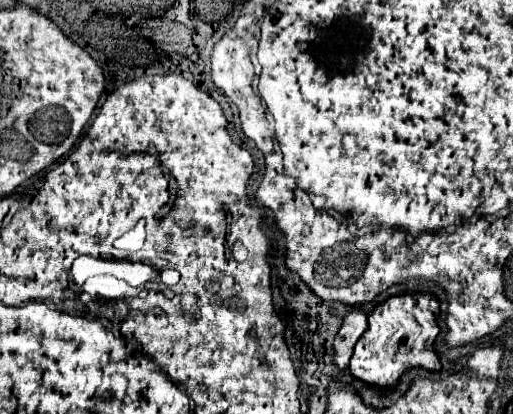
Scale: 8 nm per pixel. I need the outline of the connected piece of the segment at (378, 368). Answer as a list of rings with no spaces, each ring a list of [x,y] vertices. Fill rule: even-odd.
[[[405,294],[379,304],[367,318],[369,326],[355,344],[349,364],[351,376],[369,386],[377,386],[379,390],[393,390],[401,376],[411,368],[419,366],[437,372],[441,368],[433,350],[433,342],[439,334],[437,312],[439,302],[431,294]]]

